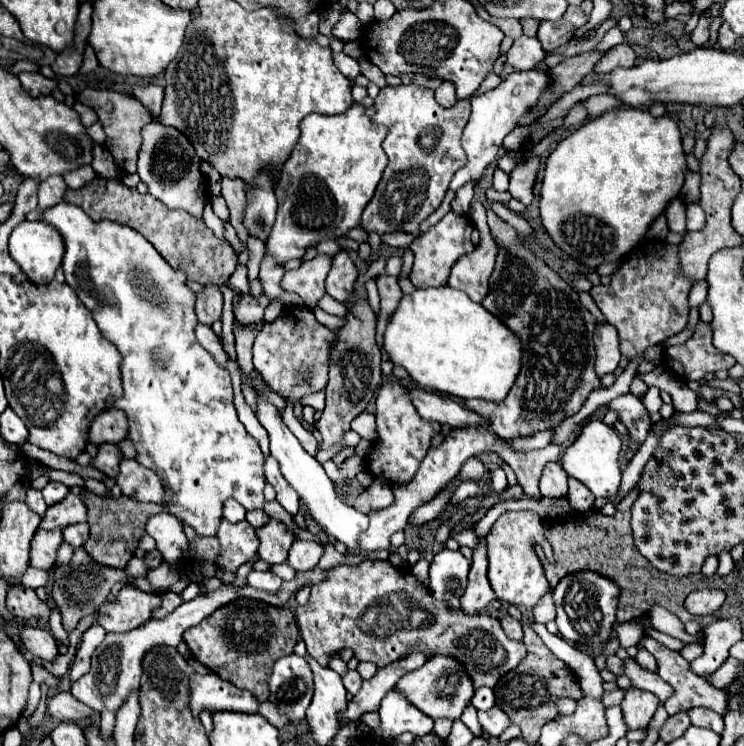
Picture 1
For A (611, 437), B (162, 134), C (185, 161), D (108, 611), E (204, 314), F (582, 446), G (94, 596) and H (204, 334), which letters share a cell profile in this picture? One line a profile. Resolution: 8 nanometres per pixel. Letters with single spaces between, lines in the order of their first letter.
A F
B C
D
E
G
H

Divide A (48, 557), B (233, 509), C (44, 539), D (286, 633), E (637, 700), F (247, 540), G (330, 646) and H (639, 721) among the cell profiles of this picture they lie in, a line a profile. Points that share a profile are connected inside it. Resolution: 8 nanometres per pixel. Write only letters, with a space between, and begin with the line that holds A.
A C
B
D
E H
F
G

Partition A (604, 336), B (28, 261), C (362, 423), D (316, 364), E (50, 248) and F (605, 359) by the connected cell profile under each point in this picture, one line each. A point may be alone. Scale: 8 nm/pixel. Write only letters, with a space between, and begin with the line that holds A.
A F
B E
C
D

